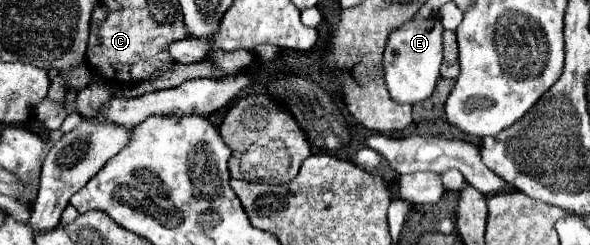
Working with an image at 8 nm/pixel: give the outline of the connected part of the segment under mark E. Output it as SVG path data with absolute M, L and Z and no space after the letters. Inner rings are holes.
M411 18L393 34L389 34L385 52L383 52L383 70L385 70L385 84L395 102L415 104L421 100L427 100L433 90L435 82L439 78L439 66L443 60L443 24L439 18Z

